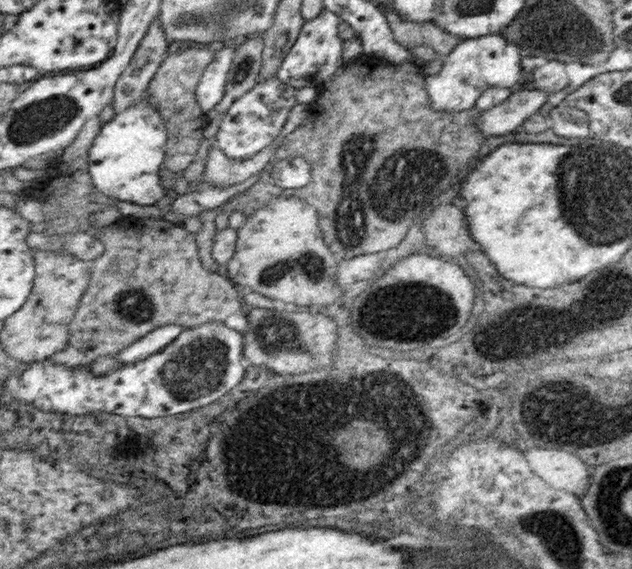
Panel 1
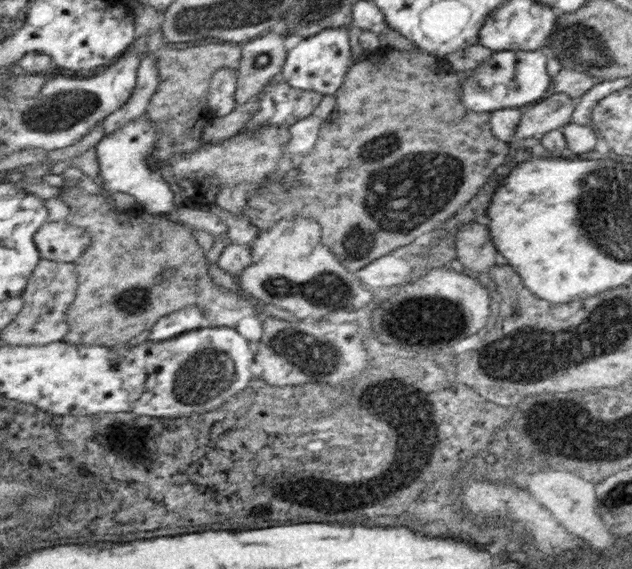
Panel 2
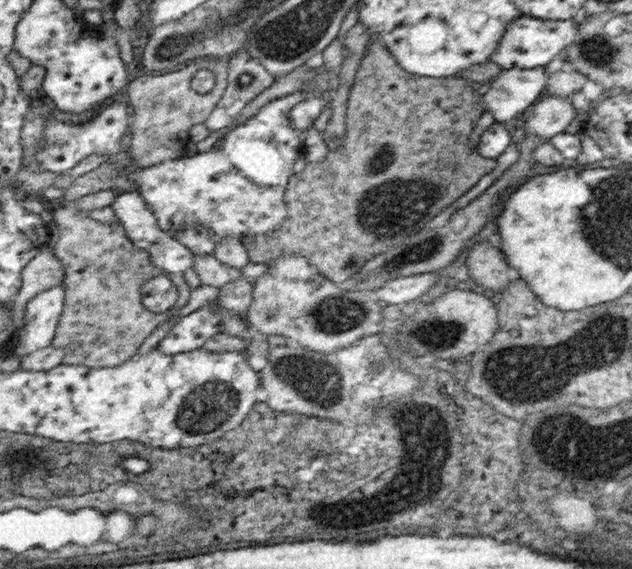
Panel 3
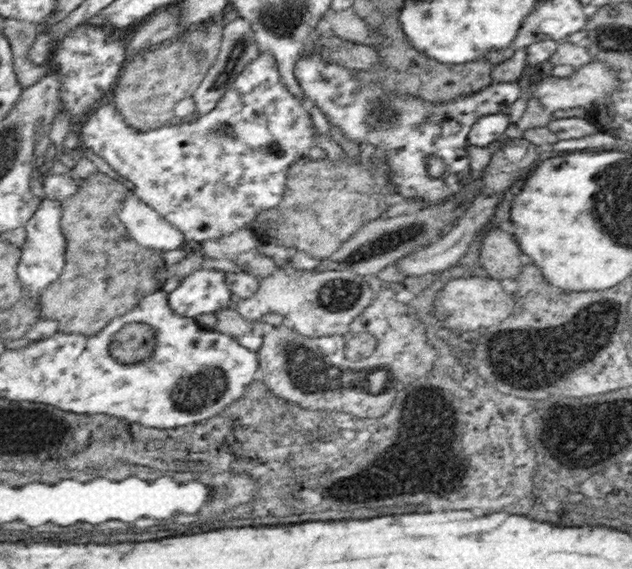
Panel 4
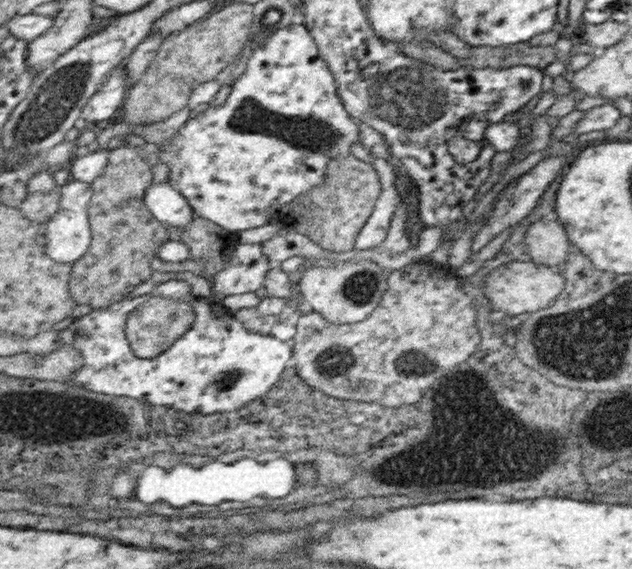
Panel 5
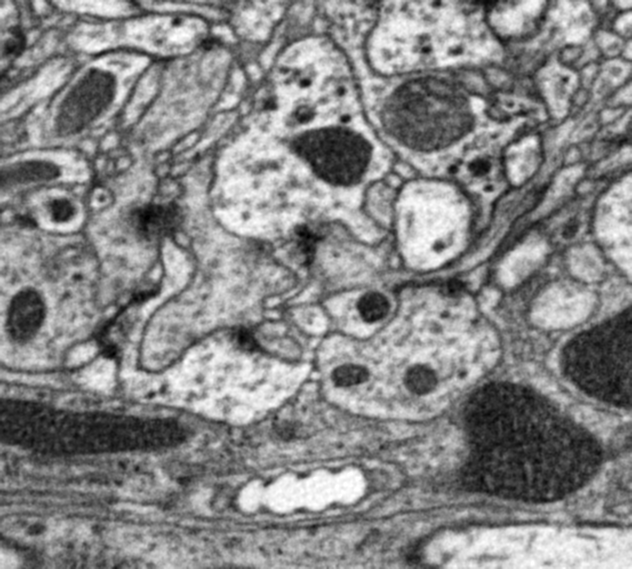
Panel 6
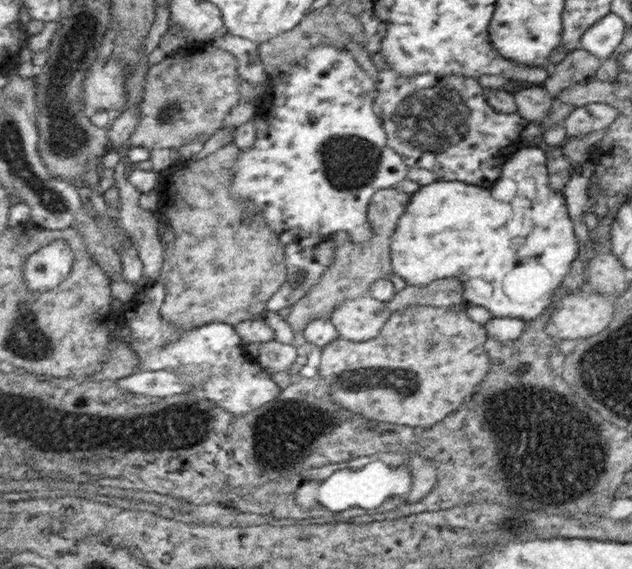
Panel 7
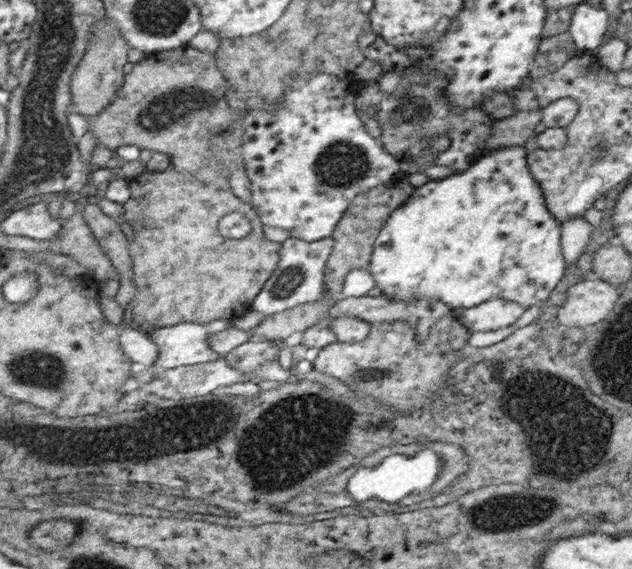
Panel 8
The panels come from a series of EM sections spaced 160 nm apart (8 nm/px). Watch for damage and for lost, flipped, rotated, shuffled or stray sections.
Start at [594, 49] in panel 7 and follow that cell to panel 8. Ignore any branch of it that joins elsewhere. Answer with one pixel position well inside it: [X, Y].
[588, 26]

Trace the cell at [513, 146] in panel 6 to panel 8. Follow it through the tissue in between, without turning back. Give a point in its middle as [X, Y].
[482, 235]

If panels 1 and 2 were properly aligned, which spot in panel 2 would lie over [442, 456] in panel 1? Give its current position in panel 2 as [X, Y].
[435, 464]

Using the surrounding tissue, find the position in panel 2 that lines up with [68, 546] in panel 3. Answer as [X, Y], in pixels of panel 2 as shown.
[69, 519]

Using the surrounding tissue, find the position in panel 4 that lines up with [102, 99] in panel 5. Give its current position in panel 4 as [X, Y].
[78, 115]

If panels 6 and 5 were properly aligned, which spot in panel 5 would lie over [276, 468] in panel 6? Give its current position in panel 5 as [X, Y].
[265, 454]

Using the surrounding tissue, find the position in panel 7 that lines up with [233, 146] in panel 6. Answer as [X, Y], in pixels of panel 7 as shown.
[235, 146]

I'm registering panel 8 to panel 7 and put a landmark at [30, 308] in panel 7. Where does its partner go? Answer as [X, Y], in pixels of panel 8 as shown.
[16, 321]

